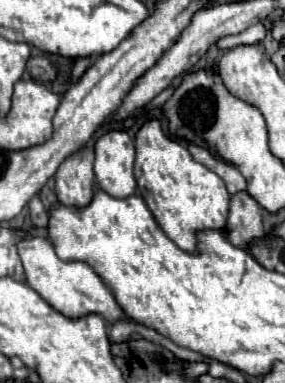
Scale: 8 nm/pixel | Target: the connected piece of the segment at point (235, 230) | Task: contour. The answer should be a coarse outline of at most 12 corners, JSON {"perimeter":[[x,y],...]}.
{"perimeter":[[247,191],[231,195],[225,233],[247,249],[265,235],[261,207]]}

